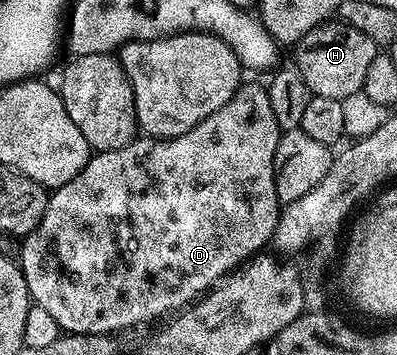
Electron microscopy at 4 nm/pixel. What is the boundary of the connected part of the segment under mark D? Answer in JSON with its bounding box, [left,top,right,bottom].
[17,82,281,336]

